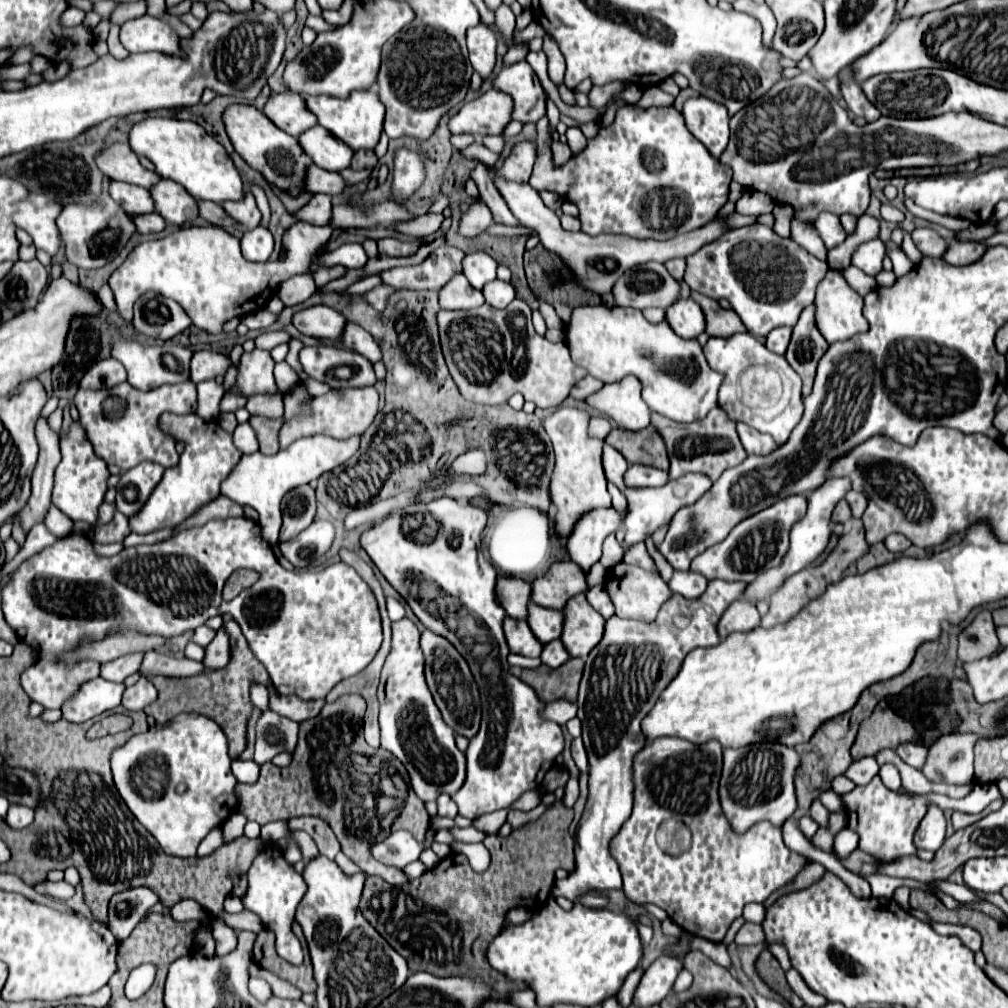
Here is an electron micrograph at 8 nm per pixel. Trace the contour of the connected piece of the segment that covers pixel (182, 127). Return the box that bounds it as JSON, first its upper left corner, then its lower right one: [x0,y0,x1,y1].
[130,118,246,204]

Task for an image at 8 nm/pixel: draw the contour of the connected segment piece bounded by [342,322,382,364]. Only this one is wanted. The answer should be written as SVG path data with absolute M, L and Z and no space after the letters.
M352 322L346 324L346 332L342 336L342 346L348 348L348 350L352 350L352 352L362 354L372 364L382 358L380 344L364 328L360 328L358 324L352 324Z

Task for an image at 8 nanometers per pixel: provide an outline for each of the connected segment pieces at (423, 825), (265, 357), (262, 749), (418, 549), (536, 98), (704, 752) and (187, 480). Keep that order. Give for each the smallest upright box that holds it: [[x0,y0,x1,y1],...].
[[398,794,430,834],[238,350,278,398],[254,710,300,764],[360,496,564,820],[494,60,546,124],[610,738,808,942],[130,414,242,534]]

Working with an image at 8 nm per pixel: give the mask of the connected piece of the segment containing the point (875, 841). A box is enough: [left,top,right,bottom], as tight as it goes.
[842,776,1002,862]

